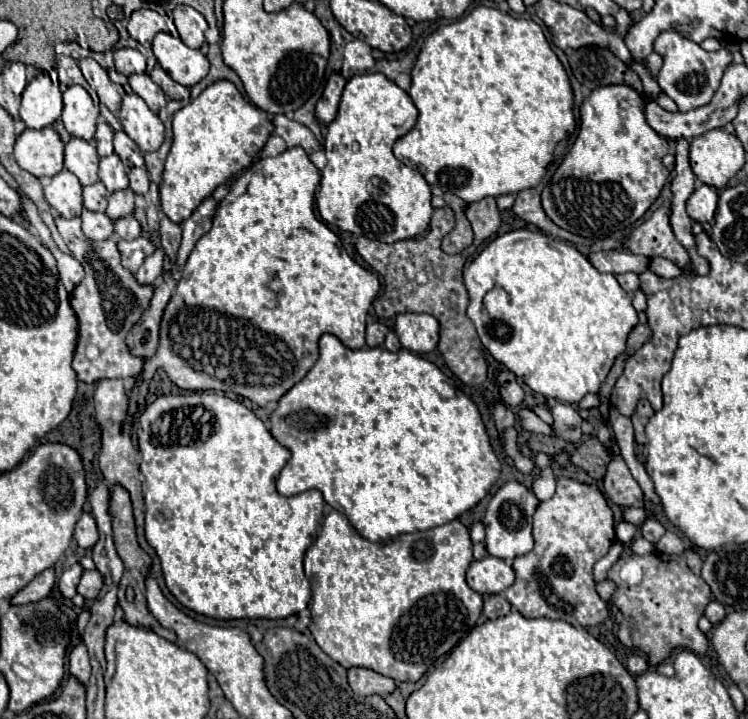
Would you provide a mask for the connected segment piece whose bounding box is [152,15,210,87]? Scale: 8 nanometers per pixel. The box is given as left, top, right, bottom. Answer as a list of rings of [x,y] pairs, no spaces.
[[[168,15],[163,16],[166,16],[167,22],[172,22],[172,35],[165,32],[158,33],[158,35],[154,37],[154,41],[152,41],[152,51],[154,51],[156,59],[158,59],[158,63],[162,65],[162,69],[164,69],[176,83],[180,83],[180,85],[184,85],[184,87],[192,87],[192,85],[196,85],[198,81],[202,81],[202,79],[208,75],[210,63],[208,63],[206,55],[200,53],[200,49],[192,49],[192,47],[184,45],[174,25],[173,19]]]

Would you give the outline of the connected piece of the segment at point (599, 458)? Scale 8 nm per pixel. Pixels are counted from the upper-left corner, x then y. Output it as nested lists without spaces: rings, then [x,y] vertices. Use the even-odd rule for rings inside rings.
[[[590,437],[586,443],[582,443],[576,451],[570,453],[570,463],[584,469],[592,479],[602,481],[606,475],[606,465],[612,461],[614,453],[618,453],[614,437],[610,449],[604,447],[604,443],[600,443],[596,437]]]

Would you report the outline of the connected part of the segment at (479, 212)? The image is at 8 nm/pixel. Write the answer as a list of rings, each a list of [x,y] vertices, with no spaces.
[[[486,197],[478,203],[468,205],[466,215],[476,217],[476,239],[474,239],[472,247],[480,247],[500,227],[500,213],[498,213],[494,197]]]

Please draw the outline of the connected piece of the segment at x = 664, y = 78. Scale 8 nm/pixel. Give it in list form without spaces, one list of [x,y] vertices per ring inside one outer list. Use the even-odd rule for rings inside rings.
[[[666,31],[654,41],[654,51],[658,51],[664,59],[664,65],[656,77],[660,89],[668,89],[668,95],[674,95],[674,103],[678,105],[680,113],[686,113],[690,109],[708,105],[714,91],[720,85],[724,69],[732,63],[732,53],[724,47],[720,51],[708,53],[698,43],[686,39],[680,33]]]

